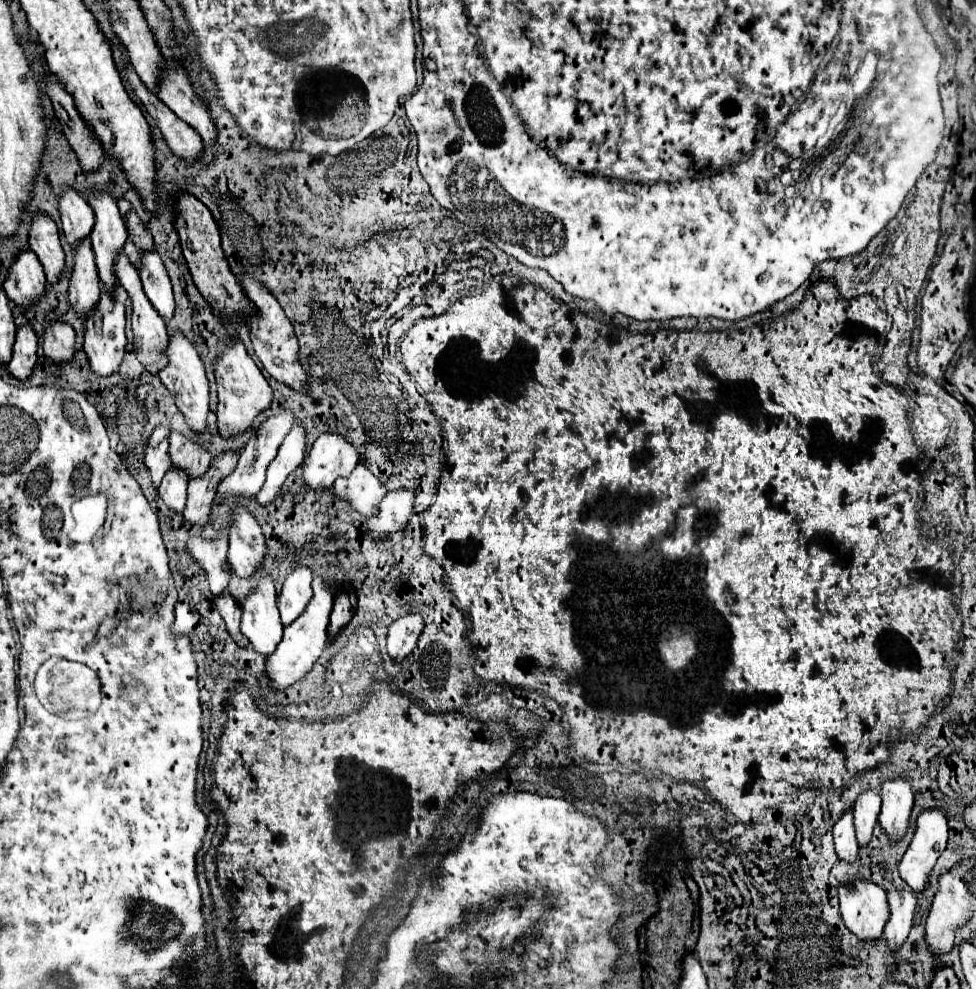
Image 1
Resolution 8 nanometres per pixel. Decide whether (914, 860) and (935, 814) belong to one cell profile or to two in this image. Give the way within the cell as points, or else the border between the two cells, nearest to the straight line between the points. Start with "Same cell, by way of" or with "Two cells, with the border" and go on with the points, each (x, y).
Same cell, by way of (930, 838)

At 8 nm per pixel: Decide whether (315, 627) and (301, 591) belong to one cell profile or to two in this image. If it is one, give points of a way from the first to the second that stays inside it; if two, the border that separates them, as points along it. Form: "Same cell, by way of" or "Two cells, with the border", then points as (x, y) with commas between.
Two cells, with the border (284, 626), (290, 625), (305, 612), (313, 596), (312, 582), (315, 575)

